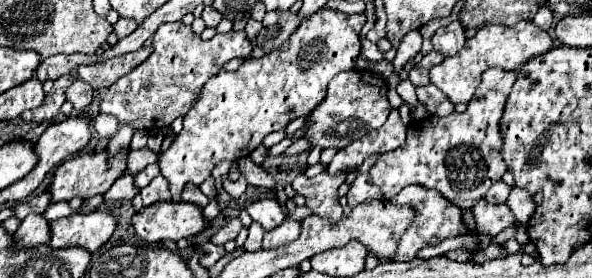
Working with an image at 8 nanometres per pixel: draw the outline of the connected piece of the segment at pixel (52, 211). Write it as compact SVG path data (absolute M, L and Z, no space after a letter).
M68 202L52 203L43 213L45 219L53 221L73 214Z

